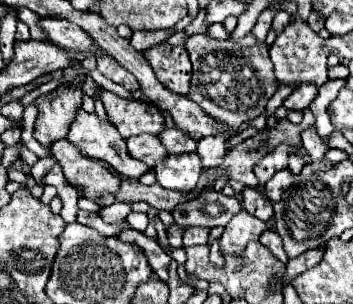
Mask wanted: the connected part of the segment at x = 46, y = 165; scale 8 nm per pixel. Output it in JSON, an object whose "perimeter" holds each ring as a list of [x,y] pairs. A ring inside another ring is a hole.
{"perimeter":[[[42,157],[42,159],[38,159],[38,161],[32,165],[30,173],[32,173],[32,177],[34,177],[38,183],[42,183],[42,177],[52,169],[52,165],[54,165],[54,159]]]}

